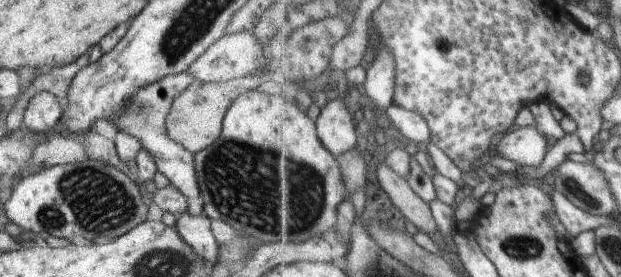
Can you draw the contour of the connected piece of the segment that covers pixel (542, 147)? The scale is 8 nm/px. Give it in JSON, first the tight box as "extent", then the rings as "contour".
{"extent":[498,126,551,166],"contour":[[[538,126],[516,127],[500,139],[498,155],[518,165],[539,166],[545,163],[551,143]]]}

